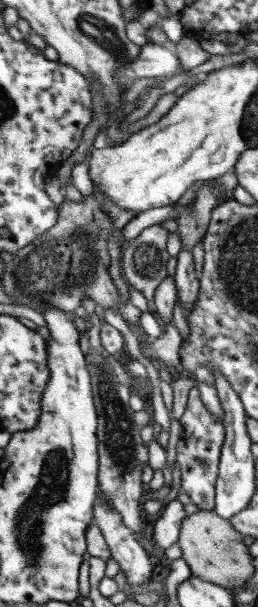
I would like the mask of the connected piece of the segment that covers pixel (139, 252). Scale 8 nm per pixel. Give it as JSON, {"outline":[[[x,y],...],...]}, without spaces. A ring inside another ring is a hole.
{"outline":[[[162,224],[153,225],[144,229],[140,236],[128,241],[121,251],[120,268],[123,278],[141,292],[149,302],[154,299],[156,288],[160,286],[162,280],[168,277],[168,259],[170,259],[168,239],[173,239],[170,238],[170,233]]]}

